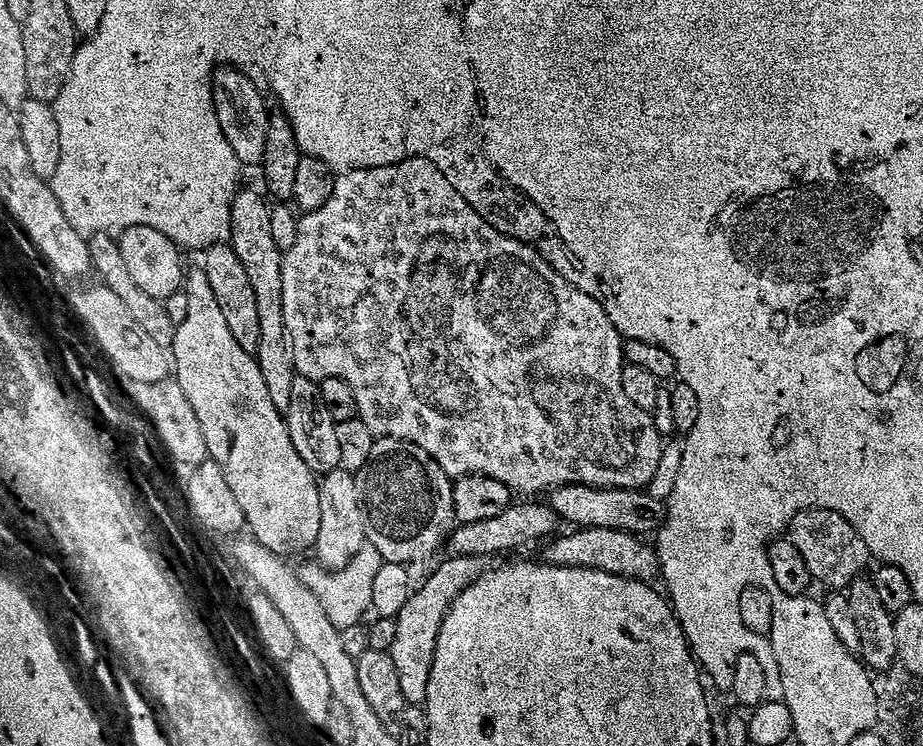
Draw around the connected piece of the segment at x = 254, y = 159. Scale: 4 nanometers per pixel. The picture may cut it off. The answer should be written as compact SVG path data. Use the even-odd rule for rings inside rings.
M221 66L212 77L212 101L218 114L219 125L226 135L230 148L239 165L259 167L265 154L269 111L266 112L264 98L260 94L259 85L247 73L232 66Z

